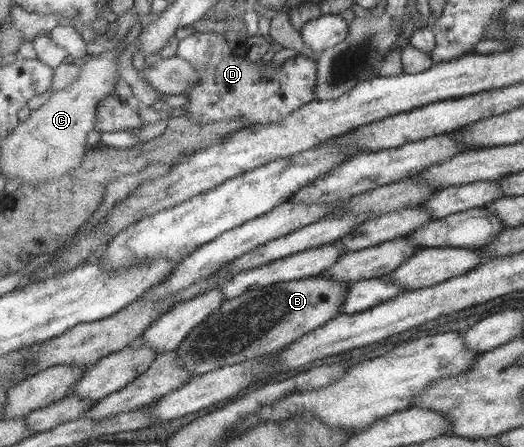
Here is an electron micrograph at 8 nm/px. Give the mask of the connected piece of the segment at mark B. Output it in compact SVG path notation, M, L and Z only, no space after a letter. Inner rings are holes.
M310 276L271 283L222 301L222 305L198 323L175 347L180 368L191 378L220 367L243 363L289 345L338 315L350 283L331 277Z

